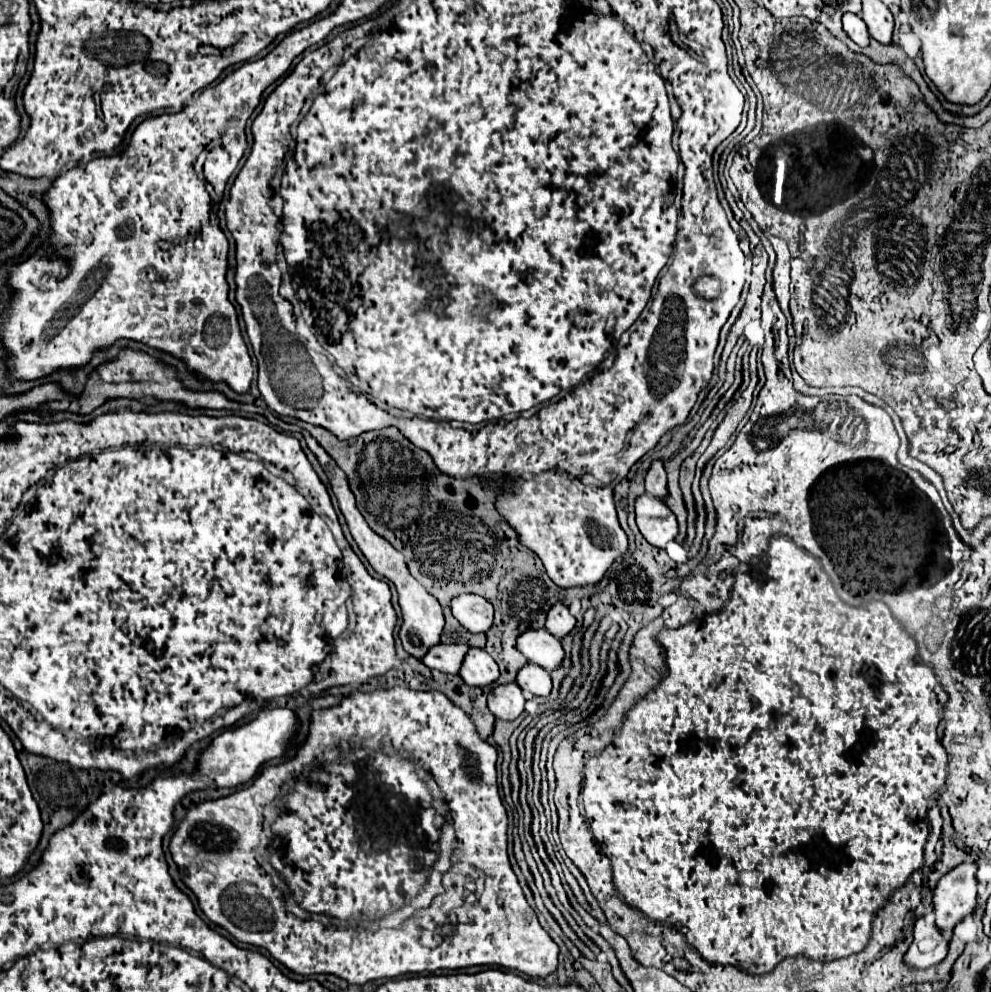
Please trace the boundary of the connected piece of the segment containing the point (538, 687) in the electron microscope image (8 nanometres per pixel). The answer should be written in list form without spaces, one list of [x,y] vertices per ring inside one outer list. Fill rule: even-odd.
[[[526,663],[518,671],[516,683],[522,687],[522,691],[526,691],[530,695],[536,695],[536,697],[548,697],[550,691],[552,691],[550,675],[542,667],[538,667],[534,663]]]

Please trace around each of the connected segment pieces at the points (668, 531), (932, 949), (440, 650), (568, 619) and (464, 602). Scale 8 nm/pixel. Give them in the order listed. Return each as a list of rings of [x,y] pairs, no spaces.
[[[638,495],[636,503],[636,525],[644,539],[654,547],[666,547],[678,535],[678,521],[668,505],[652,495]]]
[[[924,917],[916,919],[914,923],[914,941],[904,957],[910,967],[928,969],[938,965],[948,953],[948,941],[936,925],[926,923]]]
[[[438,643],[430,647],[430,651],[420,659],[426,667],[438,669],[442,673],[452,673],[456,675],[460,671],[460,665],[468,653],[468,645],[444,645]]]
[[[556,603],[550,607],[550,611],[546,615],[546,629],[556,639],[562,639],[564,635],[568,635],[574,629],[574,625],[576,625],[576,619],[564,603]]]
[[[458,595],[450,603],[450,609],[470,633],[486,633],[494,619],[492,605],[480,595]]]

